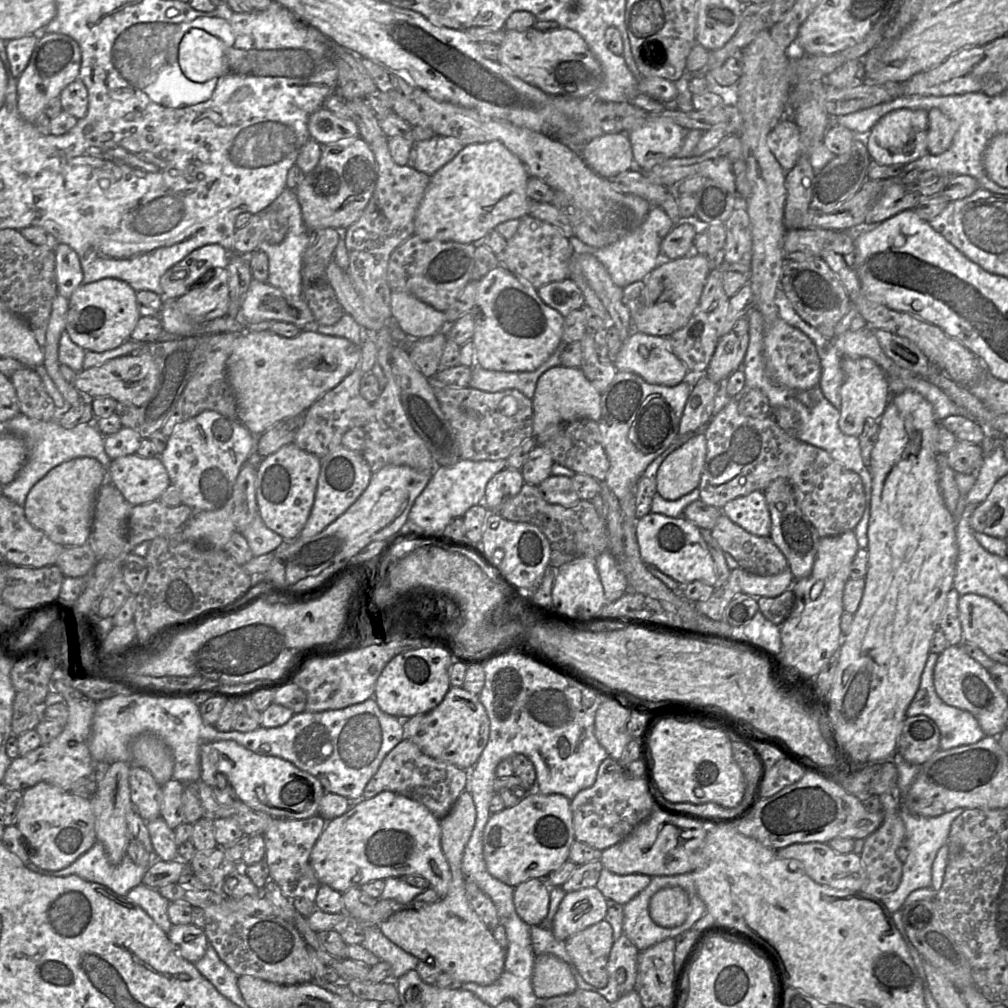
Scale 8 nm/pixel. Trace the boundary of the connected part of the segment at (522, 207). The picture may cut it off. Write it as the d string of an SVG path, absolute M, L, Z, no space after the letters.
M499 141L468 144L429 179L414 218L414 234L425 241L453 241L478 244L495 227L508 220L529 215L531 204L526 193L529 179L523 163Z

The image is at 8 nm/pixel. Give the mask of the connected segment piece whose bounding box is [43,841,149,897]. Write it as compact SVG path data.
M96 841L88 851L68 867L60 870L48 870L48 872L43 872L43 875L54 877L77 875L86 881L103 885L115 894L125 897L131 889L142 884L148 868L135 864L127 855L119 864L111 864L104 846Z

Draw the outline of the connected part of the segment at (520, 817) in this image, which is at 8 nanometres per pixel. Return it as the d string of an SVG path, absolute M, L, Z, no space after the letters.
M526 794L511 808L491 814L483 832L483 857L487 871L497 880L516 887L529 879L545 880L569 860L569 851L575 841L571 800L562 794Z

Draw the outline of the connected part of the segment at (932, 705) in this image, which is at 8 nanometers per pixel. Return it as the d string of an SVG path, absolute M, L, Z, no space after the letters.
M930 652L921 675L919 688L906 710L907 717L926 715L931 718L940 730L941 750L949 750L955 747L975 744L986 735L977 719L968 711L962 710L944 703L937 695L933 681L933 671L939 654Z

